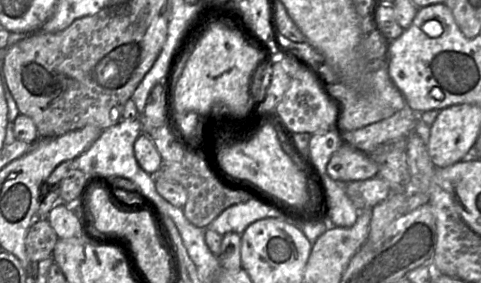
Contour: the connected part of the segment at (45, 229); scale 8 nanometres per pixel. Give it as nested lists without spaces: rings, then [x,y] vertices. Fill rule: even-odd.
[[[37,217],[26,236],[26,254],[31,263],[38,263],[52,256],[58,236],[46,217]]]

